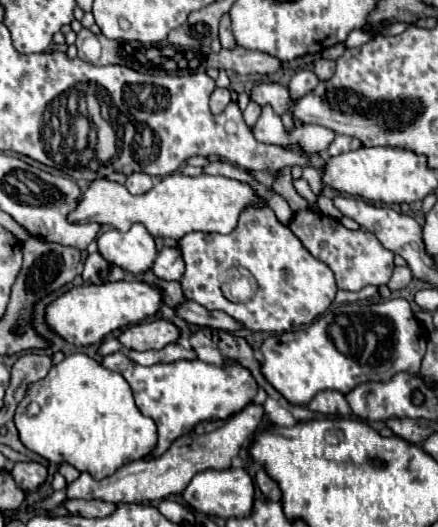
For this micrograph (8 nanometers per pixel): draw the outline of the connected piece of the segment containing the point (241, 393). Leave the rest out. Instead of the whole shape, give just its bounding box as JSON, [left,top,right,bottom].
[101,351,257,459]

